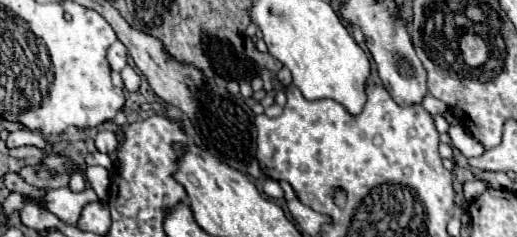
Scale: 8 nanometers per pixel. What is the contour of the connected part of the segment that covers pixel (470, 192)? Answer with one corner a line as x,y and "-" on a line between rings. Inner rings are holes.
469,180
469,182
463,182
463,196
467,202
473,202
479,194
483,194
487,190
487,184
483,184
481,180

